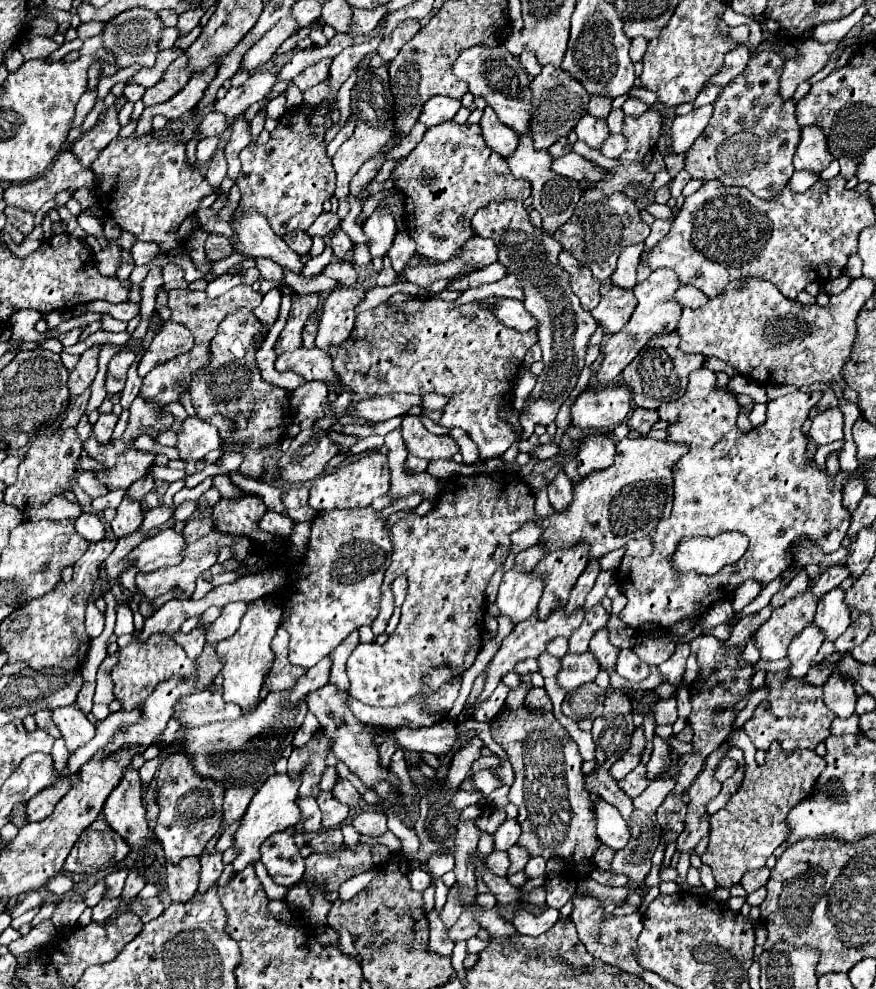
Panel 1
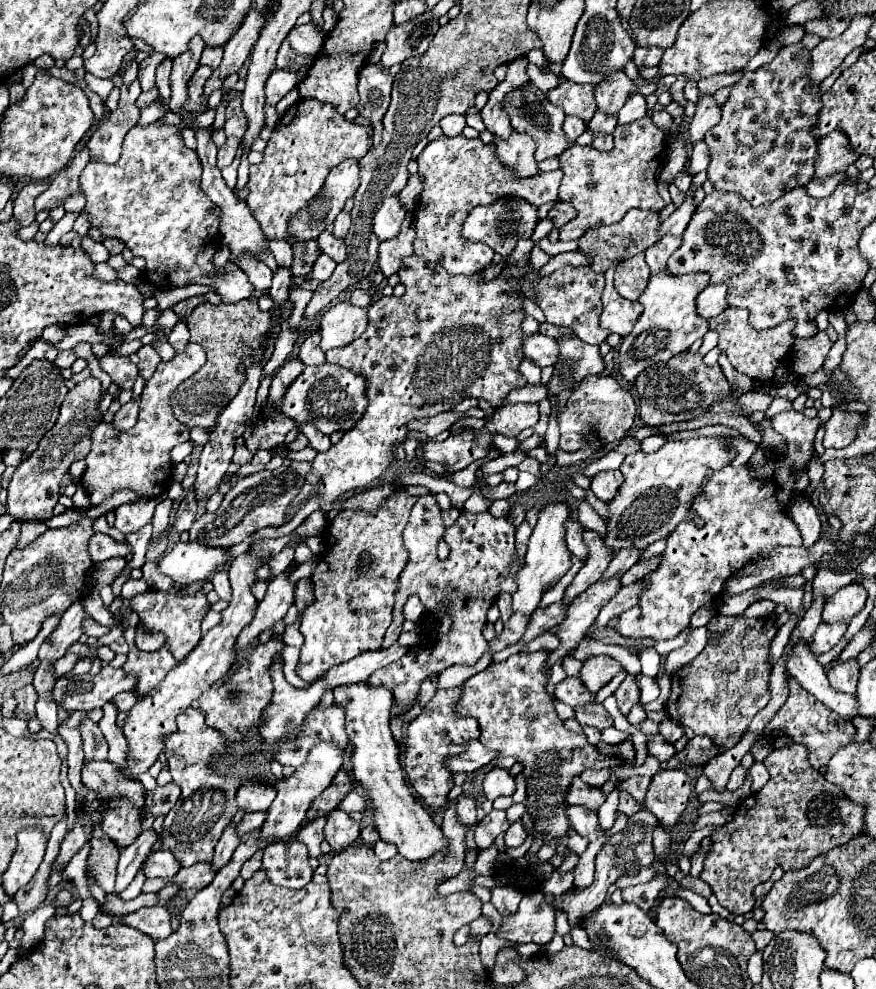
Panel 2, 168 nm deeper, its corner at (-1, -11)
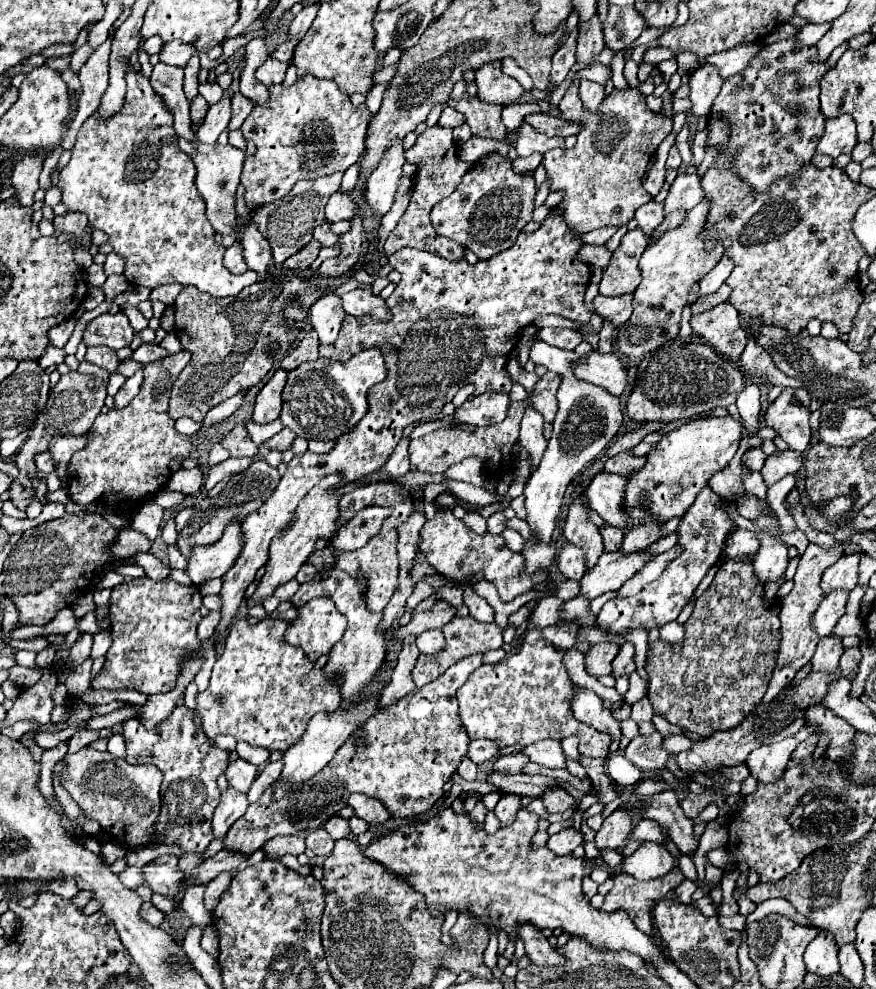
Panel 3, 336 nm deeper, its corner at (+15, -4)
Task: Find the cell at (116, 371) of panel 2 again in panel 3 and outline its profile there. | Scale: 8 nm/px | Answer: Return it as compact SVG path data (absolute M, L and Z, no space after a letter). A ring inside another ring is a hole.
M92 346L92 348L88 348L88 352L86 352L86 362L104 368L104 370L108 370L110 374L114 374L116 368L118 368L118 364L120 364L116 352L114 352L112 348L108 348L108 346Z

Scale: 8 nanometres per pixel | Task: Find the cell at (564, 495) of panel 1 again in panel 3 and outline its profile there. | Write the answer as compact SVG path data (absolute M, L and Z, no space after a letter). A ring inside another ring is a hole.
M566 544L564 550L558 556L558 568L560 568L560 572L566 578L582 580L582 576L588 572L588 568L586 568L586 554L580 548L576 548L572 544Z

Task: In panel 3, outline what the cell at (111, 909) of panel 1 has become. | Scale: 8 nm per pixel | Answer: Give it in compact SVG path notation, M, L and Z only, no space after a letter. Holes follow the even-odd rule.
M144 902L144 904L142 904L142 916L144 916L144 920L148 920L148 924L152 924L152 926L160 926L162 920L164 920L164 912L160 912L158 908L154 908L152 902Z

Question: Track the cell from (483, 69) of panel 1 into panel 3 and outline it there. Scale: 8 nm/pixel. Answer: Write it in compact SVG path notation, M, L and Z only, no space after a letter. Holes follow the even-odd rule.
M528 124L520 126L520 134L518 134L518 142L516 142L518 156L530 156L534 152L544 154L554 148L566 148L564 138L548 138L544 134L538 134L534 128L528 128Z

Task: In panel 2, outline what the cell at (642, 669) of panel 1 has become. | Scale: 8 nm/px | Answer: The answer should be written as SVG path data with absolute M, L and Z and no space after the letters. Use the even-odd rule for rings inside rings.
M638 673L638 675L634 675L634 681L636 681L638 689L640 689L640 703L648 703L648 701L654 701L654 699L658 699L658 695L660 695L660 689L658 689L658 683L656 683L656 679L652 679L652 677L646 677L646 675Z

